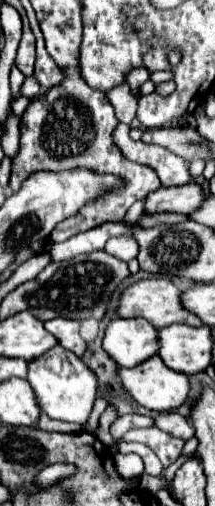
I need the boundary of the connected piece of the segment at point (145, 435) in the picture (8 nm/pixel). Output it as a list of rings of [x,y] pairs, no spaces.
[[[155,426],[143,428],[143,430],[131,430],[131,432],[123,434],[123,440],[125,442],[141,442],[141,444],[149,446],[159,456],[163,466],[171,466],[181,456],[181,448],[185,444],[185,440],[175,438],[167,432],[161,432]]]

